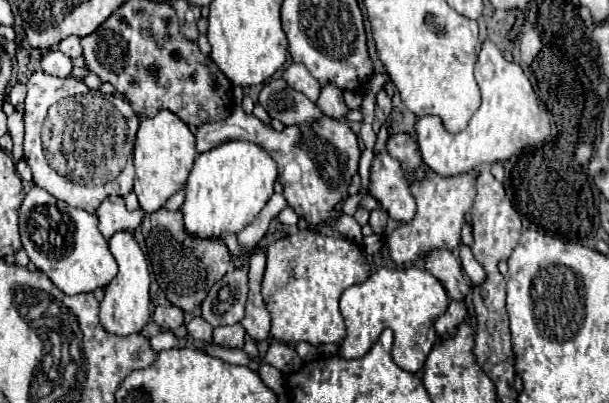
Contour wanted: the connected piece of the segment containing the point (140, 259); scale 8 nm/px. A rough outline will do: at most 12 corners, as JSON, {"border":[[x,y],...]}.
{"border":[[134,233],[110,237],[120,269],[100,323],[138,333],[150,317],[148,263]]}

